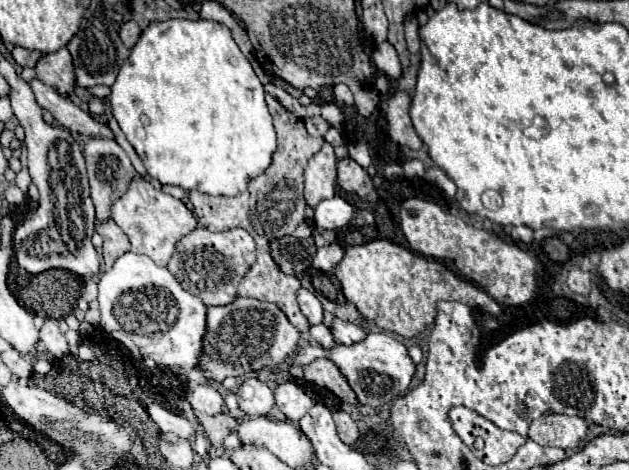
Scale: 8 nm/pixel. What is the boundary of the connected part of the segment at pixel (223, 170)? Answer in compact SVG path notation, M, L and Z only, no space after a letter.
M166 20L166 22L150 24L142 32L138 44L130 52L130 58L122 64L122 68L118 72L118 78L116 78L116 82L112 86L112 94L110 94L110 106L112 106L112 114L118 120L124 136L134 146L136 154L142 158L148 174L152 178L156 178L160 184L180 186L186 192L198 190L198 192L212 194L212 196L238 196L240 192L244 192L248 188L248 182L252 178L260 176L270 166L270 160L276 152L276 130L272 126L272 116L264 102L262 82L258 80L250 62L244 58L244 54L236 46L230 30L224 24L214 22L214 20Z

